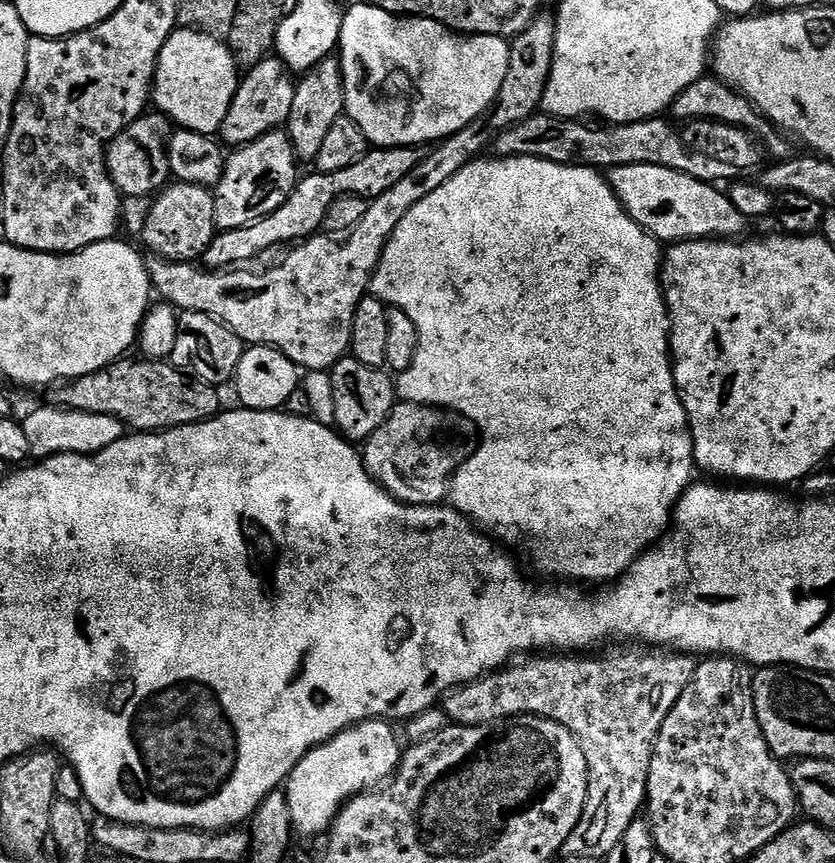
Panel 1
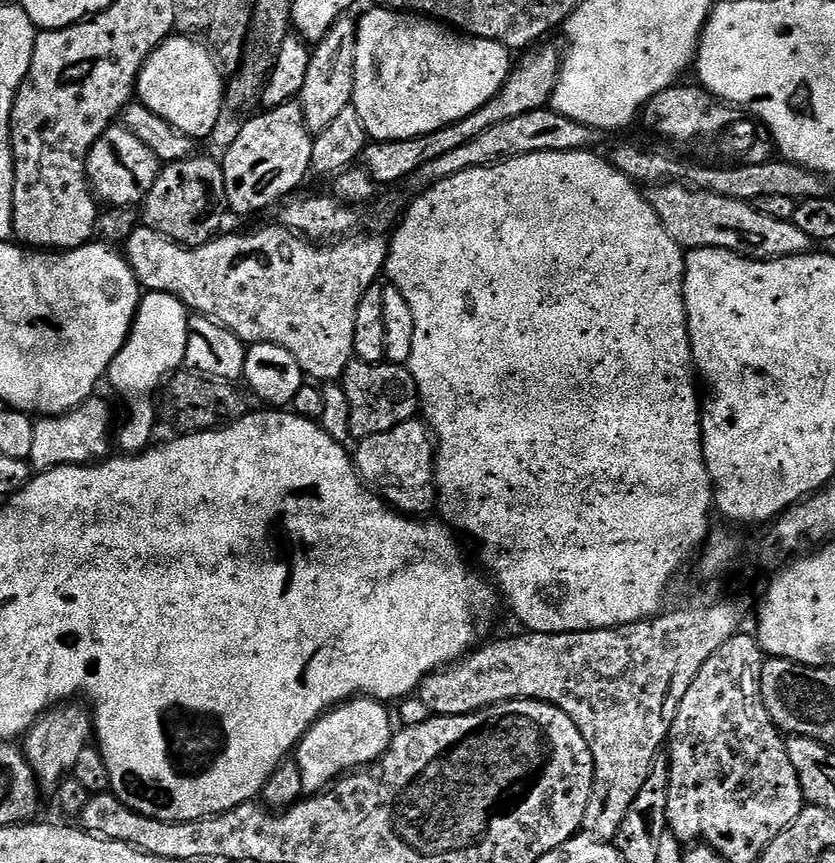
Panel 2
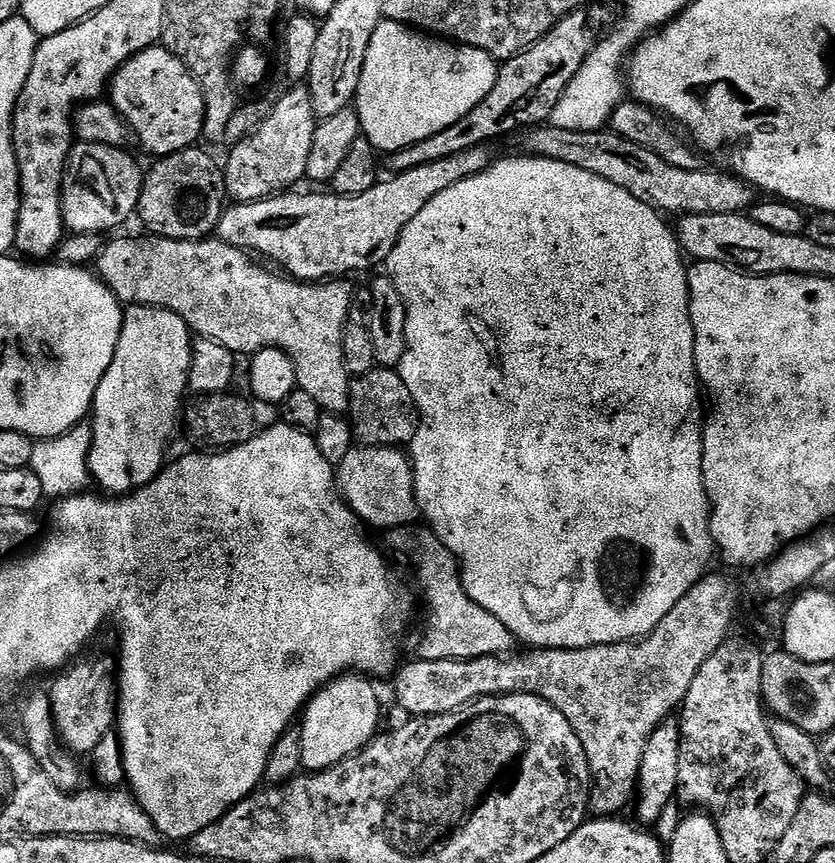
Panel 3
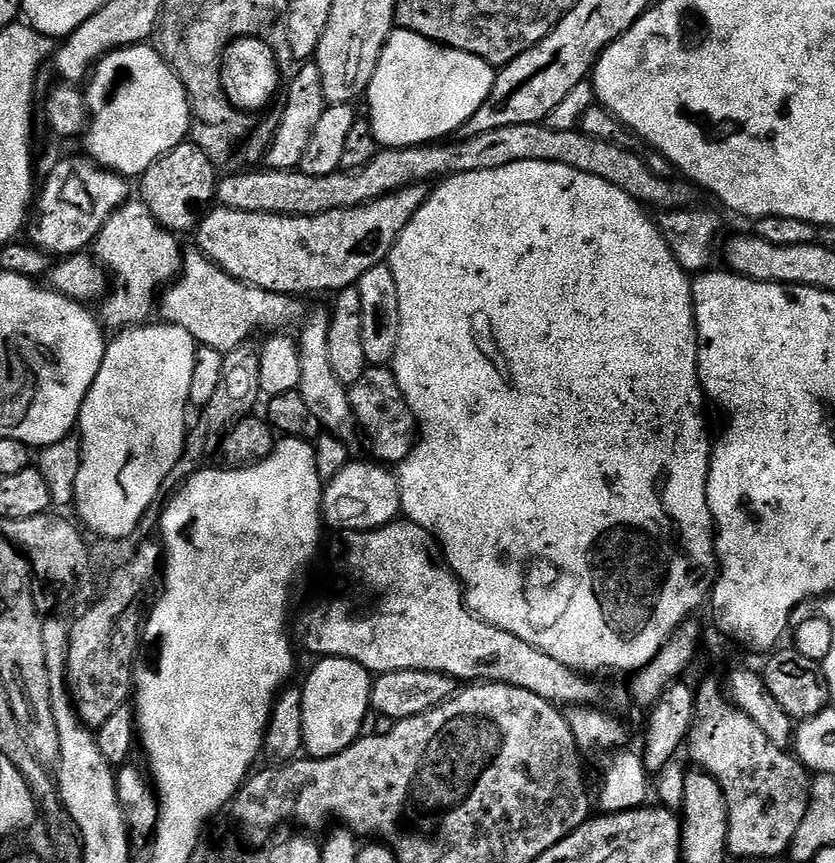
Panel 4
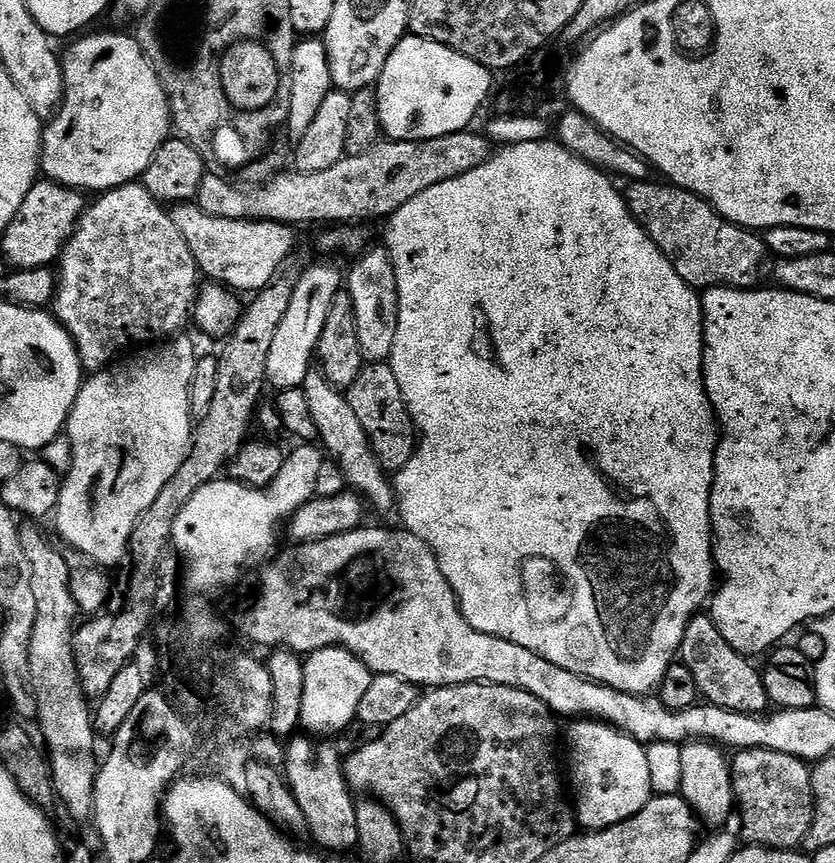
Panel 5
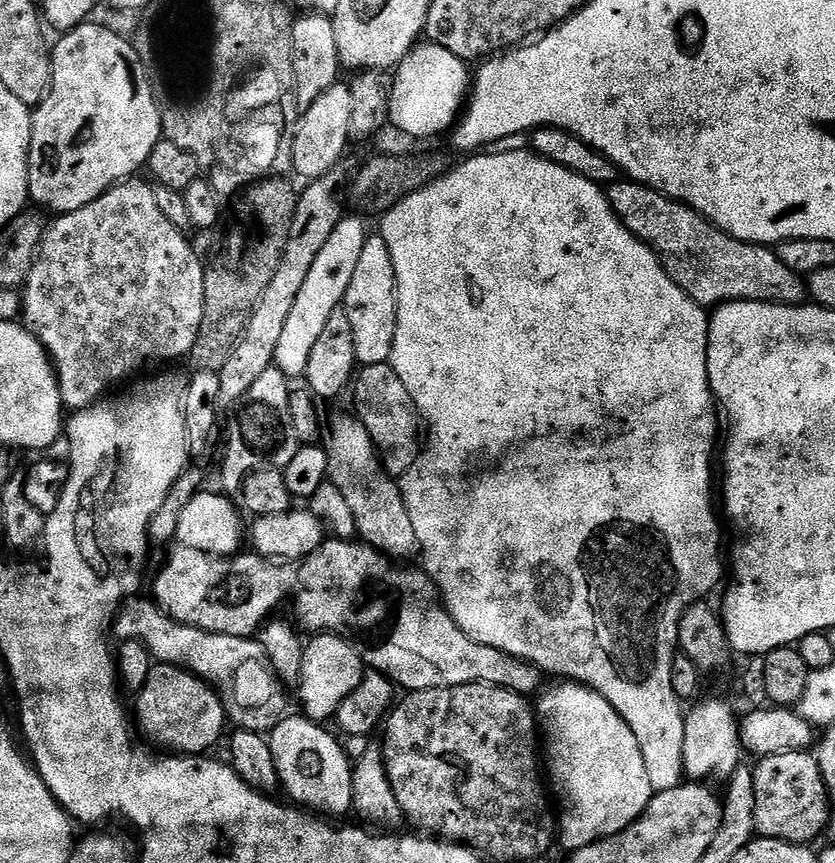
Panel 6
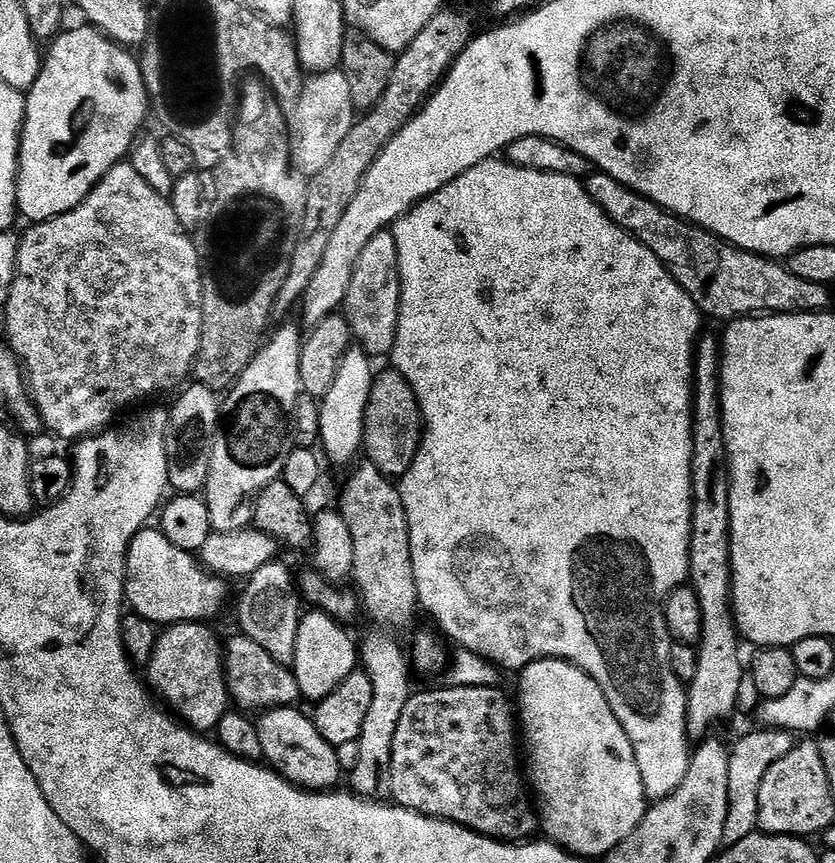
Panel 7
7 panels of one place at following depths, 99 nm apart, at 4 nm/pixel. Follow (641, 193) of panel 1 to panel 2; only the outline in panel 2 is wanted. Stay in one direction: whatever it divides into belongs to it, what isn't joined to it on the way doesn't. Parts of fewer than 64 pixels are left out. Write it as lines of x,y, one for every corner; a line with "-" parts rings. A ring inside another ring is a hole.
669,182
653,187
652,202
650,198
650,209
656,216
661,227
666,234
680,245
684,250
695,250
697,248
716,248
720,252
732,252
736,256
742,256
750,260
780,260
784,256
802,256
811,253
814,248
814,242
798,230
798,226
792,224
791,219
776,220
775,215
753,206
751,203
742,200
731,200
715,196
709,192
699,190
689,190
685,185
679,182

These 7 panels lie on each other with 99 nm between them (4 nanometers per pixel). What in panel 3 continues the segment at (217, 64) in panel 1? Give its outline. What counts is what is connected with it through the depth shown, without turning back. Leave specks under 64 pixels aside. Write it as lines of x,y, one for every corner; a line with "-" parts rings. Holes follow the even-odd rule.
153,46
130,58
116,72
110,85
110,102
124,117
129,129
140,135
140,144
152,158
169,156
193,147
204,131
204,95
188,68
173,52
163,46

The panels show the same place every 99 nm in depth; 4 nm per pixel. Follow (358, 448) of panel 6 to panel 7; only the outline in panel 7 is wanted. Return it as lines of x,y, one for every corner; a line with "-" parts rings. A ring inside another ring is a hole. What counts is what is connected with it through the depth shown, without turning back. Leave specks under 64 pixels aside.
360,463
351,469
353,472
340,492
338,504
338,510
346,518
346,526
350,526
350,538
354,538
351,579
356,580
354,588
363,615
365,612
372,619
374,627
384,632
396,632
406,627
412,615
418,612
408,519
399,487
389,477
383,476
374,465

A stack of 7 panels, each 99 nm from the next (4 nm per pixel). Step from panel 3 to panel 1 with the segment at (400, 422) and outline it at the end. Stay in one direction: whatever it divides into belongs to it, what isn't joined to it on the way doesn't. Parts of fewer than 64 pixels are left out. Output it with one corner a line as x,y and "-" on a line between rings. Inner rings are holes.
351,358
339,360
330,373
337,415
335,427
340,435
349,442
368,440
370,434
374,434
374,430
378,430
378,426
382,426
386,418
390,418
392,409
398,403
398,393
393,377
387,371
362,366
362,362

